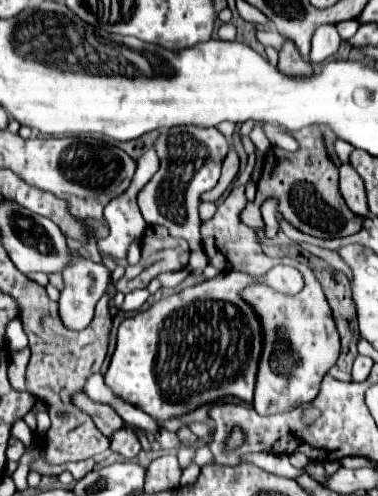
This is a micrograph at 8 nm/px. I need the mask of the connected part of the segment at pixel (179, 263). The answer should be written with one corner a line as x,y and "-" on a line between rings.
148,226
142,238
142,258
136,266
128,266
122,280
114,282
120,292
146,288
160,272
182,270
188,266
190,250
182,238
172,238
164,226

